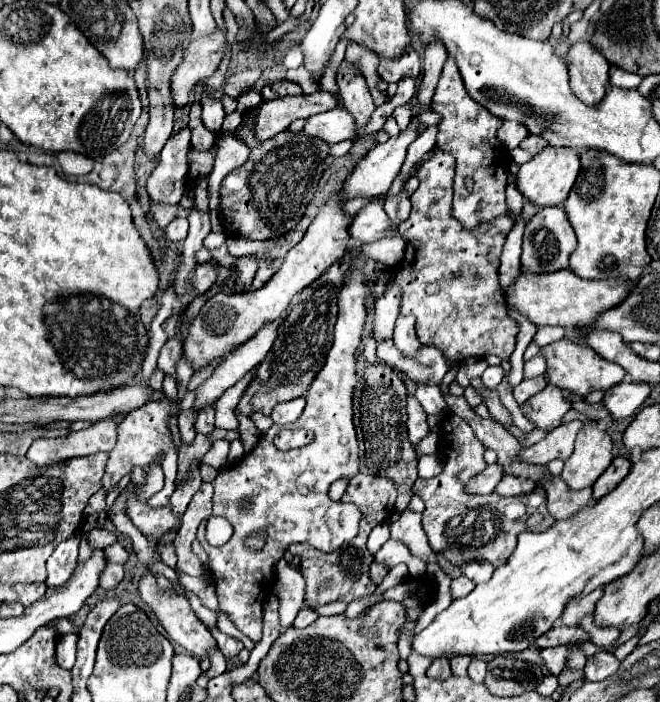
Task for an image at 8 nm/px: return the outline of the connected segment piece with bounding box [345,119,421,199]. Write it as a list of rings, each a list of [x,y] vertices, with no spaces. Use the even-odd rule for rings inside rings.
[[[411,119],[409,127],[405,131],[401,131],[397,137],[391,137],[387,143],[379,143],[375,145],[351,171],[351,175],[345,181],[345,199],[355,199],[355,197],[377,197],[377,195],[385,195],[393,183],[393,179],[397,177],[405,155],[407,155],[407,147],[419,137],[419,119]]]

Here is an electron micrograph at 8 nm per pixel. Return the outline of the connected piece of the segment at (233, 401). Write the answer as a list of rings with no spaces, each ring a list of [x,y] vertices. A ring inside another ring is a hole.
[[[249,371],[237,385],[227,389],[227,393],[215,403],[215,425],[219,429],[239,429],[239,421],[235,417],[235,405],[239,403],[243,389],[247,389],[247,385],[251,383],[251,377],[255,377],[255,371]]]

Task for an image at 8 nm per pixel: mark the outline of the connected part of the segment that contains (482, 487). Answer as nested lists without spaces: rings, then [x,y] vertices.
[[[495,463],[495,465],[487,465],[487,469],[483,473],[479,473],[477,477],[473,477],[467,483],[467,493],[475,493],[475,495],[489,495],[493,493],[495,485],[499,483],[499,479],[503,477],[503,469]]]

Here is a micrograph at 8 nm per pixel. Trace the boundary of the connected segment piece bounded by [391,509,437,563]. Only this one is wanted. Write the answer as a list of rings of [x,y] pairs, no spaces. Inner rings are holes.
[[[405,509],[401,513],[401,517],[391,523],[391,537],[397,541],[403,541],[413,555],[417,555],[419,559],[423,559],[425,563],[437,563],[437,555],[435,551],[429,547],[427,543],[427,535],[421,527],[421,515]]]

